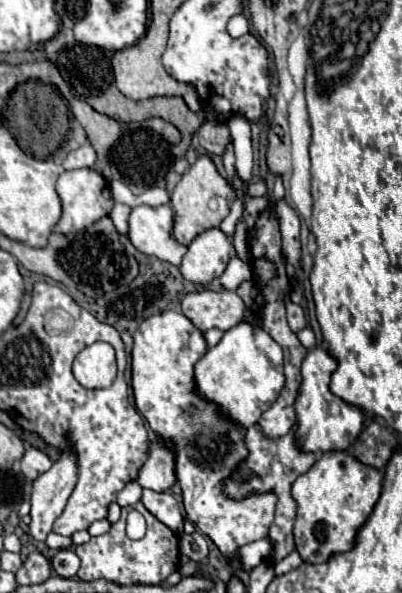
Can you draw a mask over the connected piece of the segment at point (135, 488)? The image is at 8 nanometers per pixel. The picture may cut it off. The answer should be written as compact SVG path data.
M132 481L132 483L128 483L128 485L120 491L116 503L122 505L122 507L126 507L126 505L134 505L134 503L140 499L140 493L142 493L142 487L140 487L136 481Z

